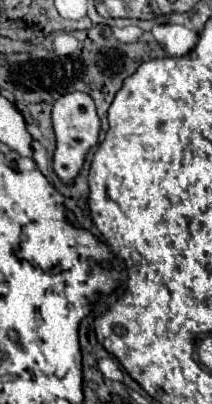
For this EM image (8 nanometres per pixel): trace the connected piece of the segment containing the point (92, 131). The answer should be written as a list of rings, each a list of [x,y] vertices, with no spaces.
[[[68,92],[56,100],[52,110],[54,132],[56,132],[56,152],[54,152],[54,172],[62,178],[62,182],[72,182],[72,178],[80,172],[84,164],[86,152],[98,142],[100,120],[96,114],[94,100],[86,92]]]

